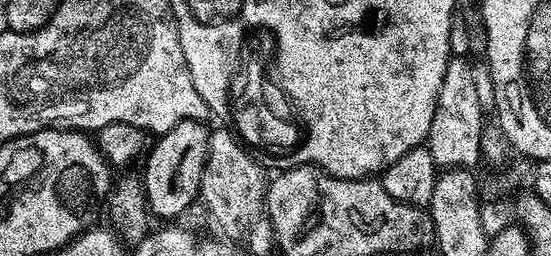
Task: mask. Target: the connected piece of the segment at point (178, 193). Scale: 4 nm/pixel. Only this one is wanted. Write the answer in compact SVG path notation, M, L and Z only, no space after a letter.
M184 120L162 134L148 150L143 174L150 212L157 218L179 216L200 194L202 173L209 156L210 128L202 121Z

